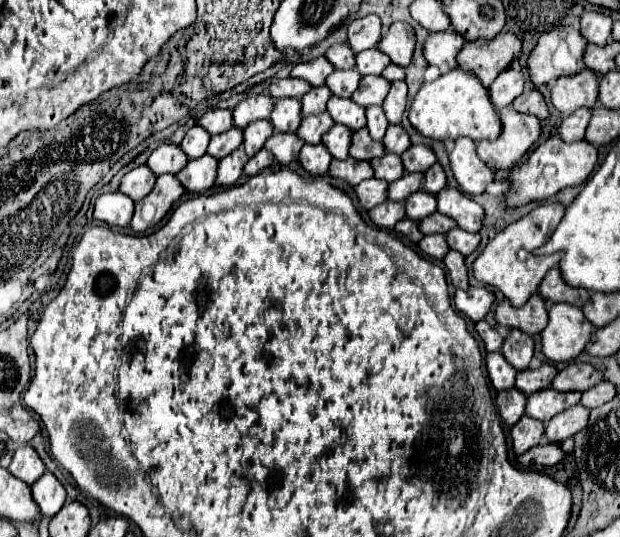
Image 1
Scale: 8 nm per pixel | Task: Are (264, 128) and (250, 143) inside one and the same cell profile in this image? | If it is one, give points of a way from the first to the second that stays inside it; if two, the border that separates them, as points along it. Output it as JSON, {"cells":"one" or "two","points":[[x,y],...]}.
{"cells":"one","points":[[260,138]]}

